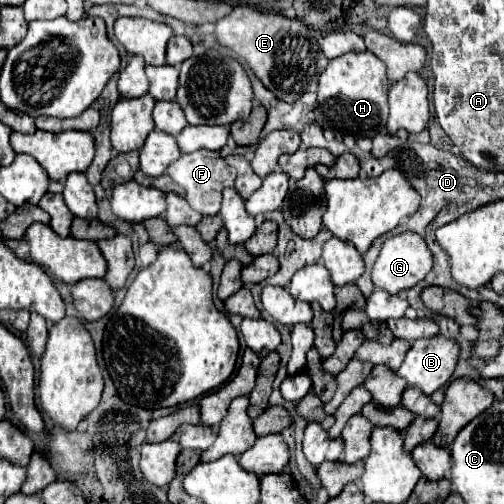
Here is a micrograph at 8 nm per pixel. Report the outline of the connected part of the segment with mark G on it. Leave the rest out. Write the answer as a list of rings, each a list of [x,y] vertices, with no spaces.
[[[403,232],[399,236],[393,236],[389,240],[383,242],[381,252],[373,264],[373,272],[371,272],[371,280],[375,284],[375,288],[387,290],[389,294],[399,294],[403,290],[413,288],[417,282],[421,282],[427,272],[433,268],[433,256],[425,244],[425,240],[413,232]]]

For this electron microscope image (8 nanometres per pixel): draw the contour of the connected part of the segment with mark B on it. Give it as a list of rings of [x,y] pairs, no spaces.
[[[435,336],[433,340],[417,340],[407,352],[403,364],[395,372],[407,382],[407,386],[419,388],[427,396],[447,384],[455,370],[459,356],[459,344]]]

